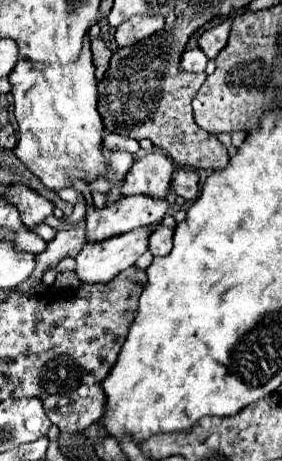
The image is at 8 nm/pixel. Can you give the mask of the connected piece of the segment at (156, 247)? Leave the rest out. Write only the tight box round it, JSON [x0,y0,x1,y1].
[149,225,173,255]

